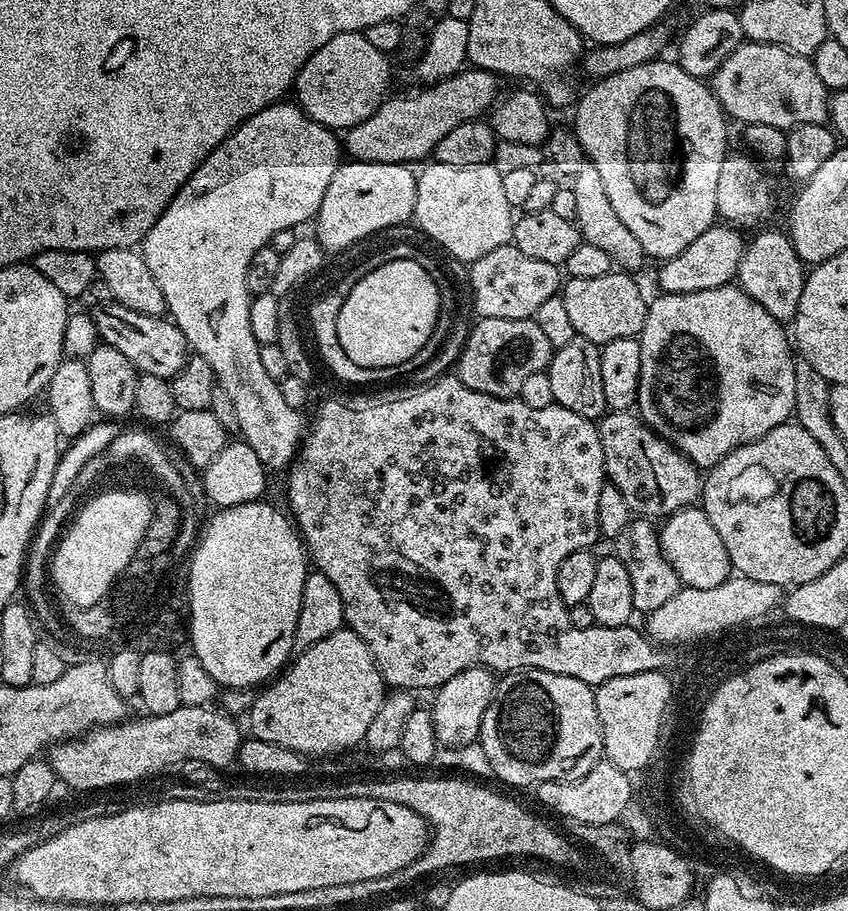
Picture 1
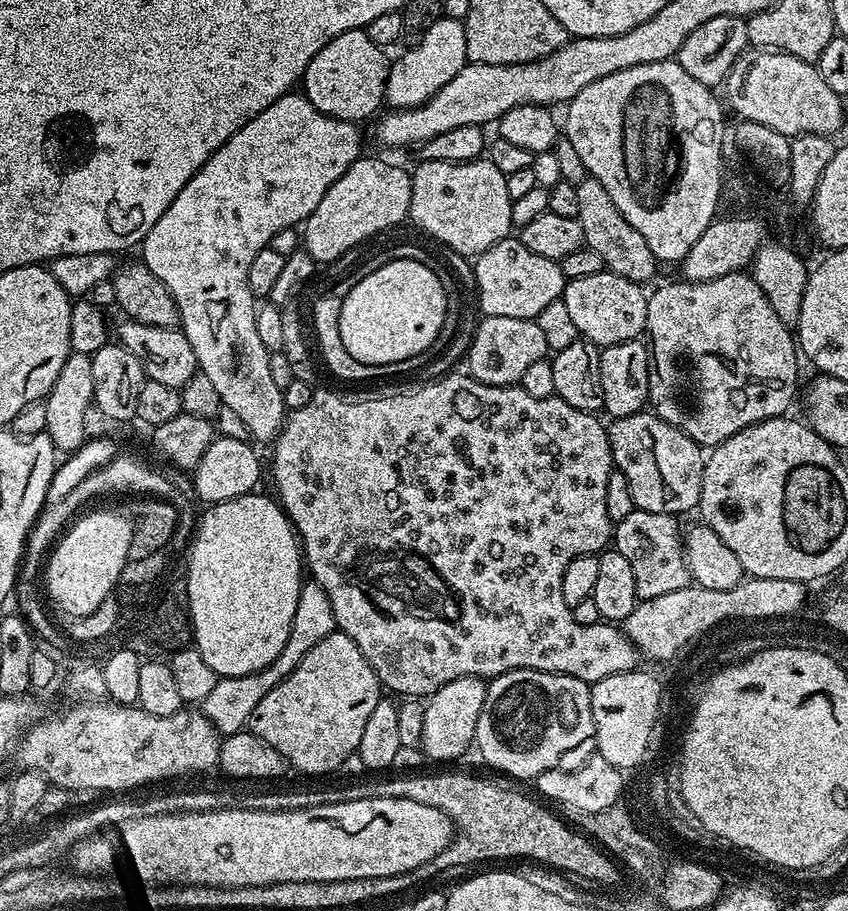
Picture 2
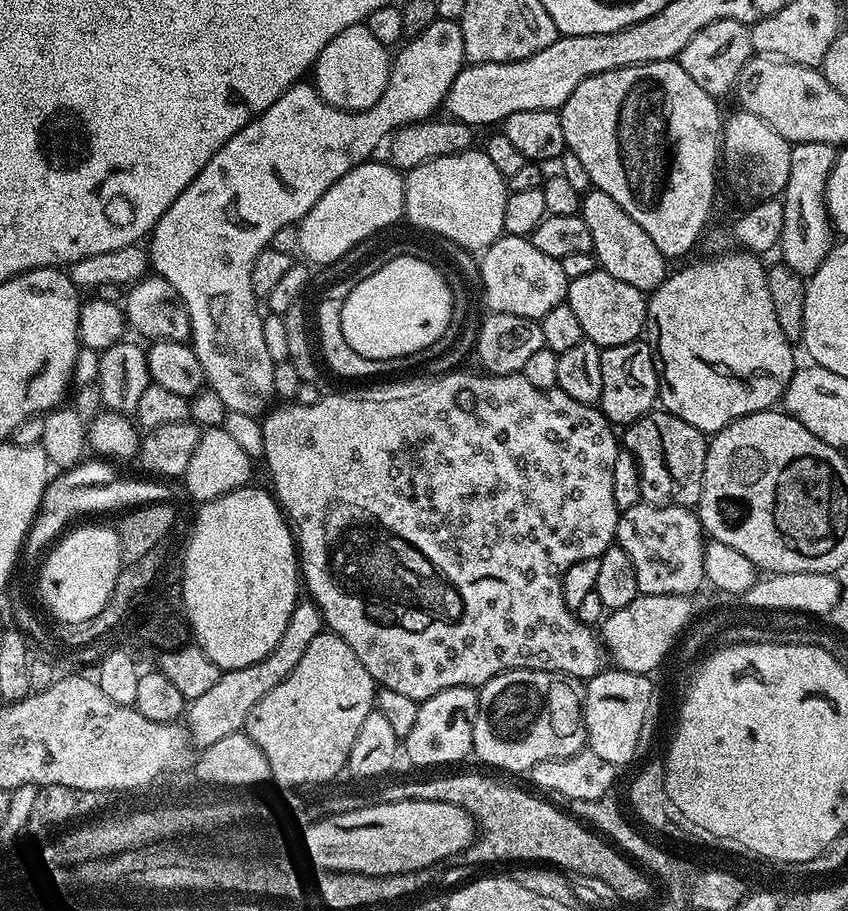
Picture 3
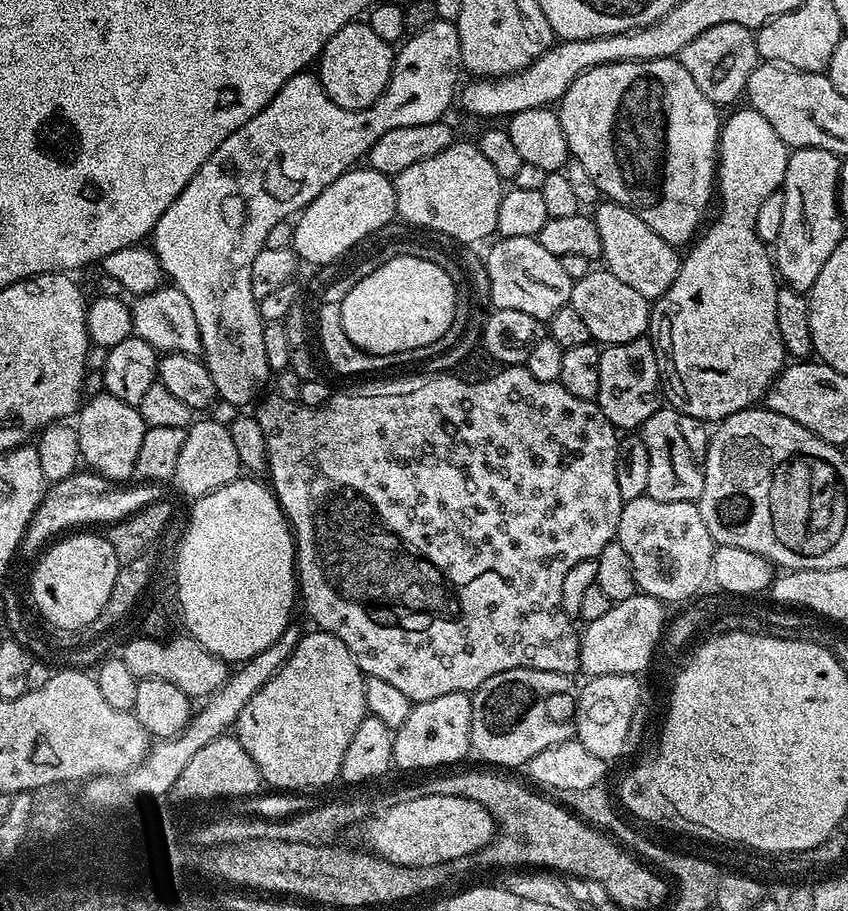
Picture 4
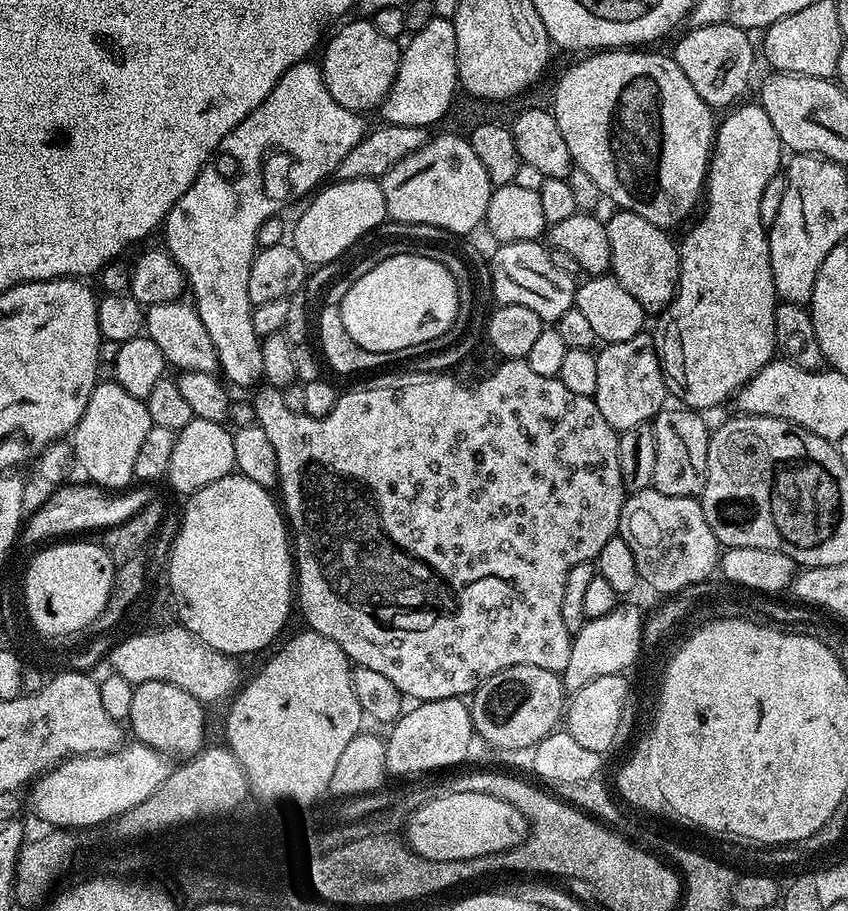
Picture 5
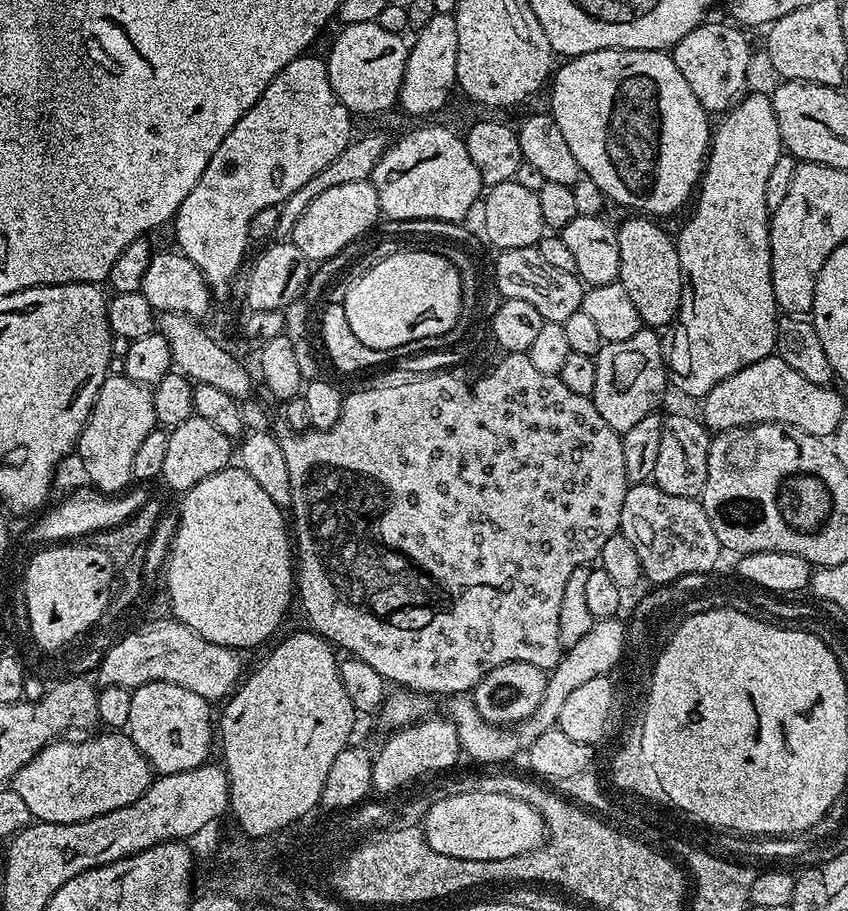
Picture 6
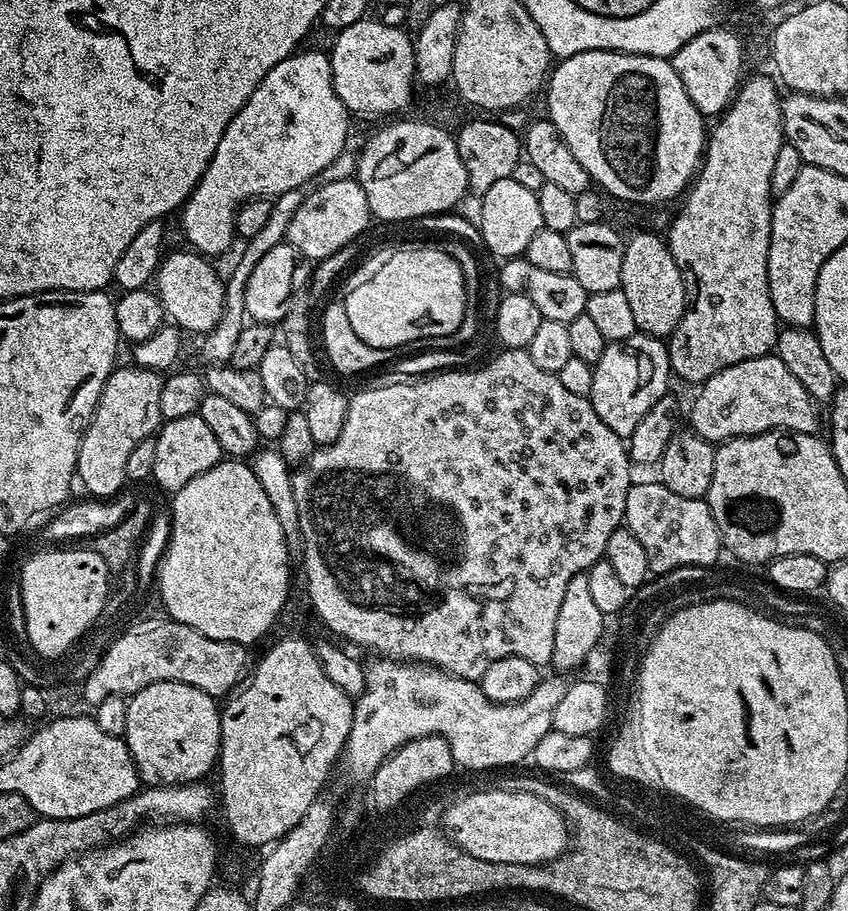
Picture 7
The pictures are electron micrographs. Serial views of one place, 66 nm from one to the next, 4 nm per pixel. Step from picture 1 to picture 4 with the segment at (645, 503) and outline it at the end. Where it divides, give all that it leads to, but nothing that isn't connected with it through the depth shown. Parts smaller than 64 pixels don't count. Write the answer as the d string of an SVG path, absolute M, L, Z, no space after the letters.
M661 406L642 426L646 450L650 454L648 496L658 502L699 501L704 485L704 463L710 432L701 421L682 414L677 408Z

